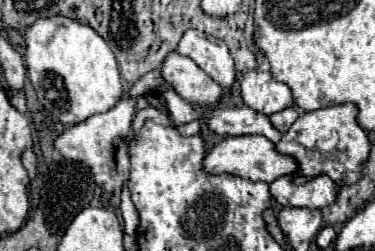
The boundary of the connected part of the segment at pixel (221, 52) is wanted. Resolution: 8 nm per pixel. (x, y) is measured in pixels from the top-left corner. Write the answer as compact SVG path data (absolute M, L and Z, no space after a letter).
M189 29L181 37L177 53L191 57L221 87L231 89L231 85L235 83L233 57L229 55L229 49L221 39L197 29Z

